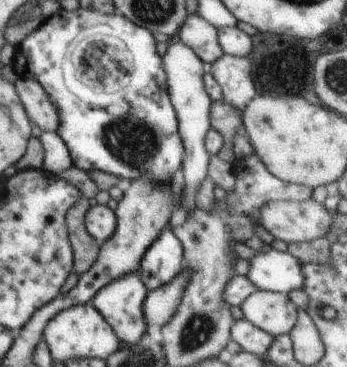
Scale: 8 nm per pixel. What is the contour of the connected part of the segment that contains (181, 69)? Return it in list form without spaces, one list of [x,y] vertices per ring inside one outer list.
[[[181,41],[168,45],[167,51],[162,57],[169,97],[176,111],[179,135],[181,141],[184,143],[185,152],[183,160],[181,160],[183,183],[185,183],[180,194],[182,207],[176,210],[174,216],[169,219],[169,225],[171,227],[181,224],[186,218],[186,215],[193,208],[197,208],[194,201],[195,191],[199,189],[199,185],[207,177],[209,153],[205,150],[205,135],[212,128],[210,113],[213,101],[204,86],[203,63],[204,61],[193,49]]]

